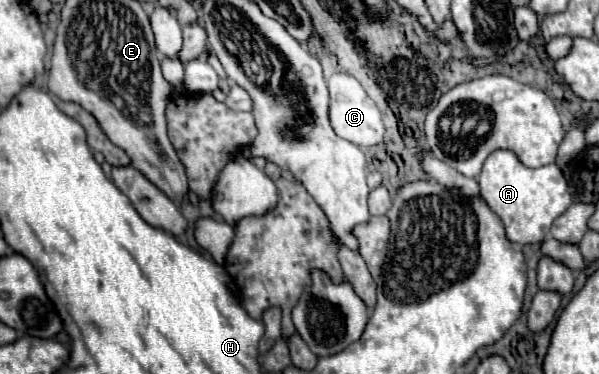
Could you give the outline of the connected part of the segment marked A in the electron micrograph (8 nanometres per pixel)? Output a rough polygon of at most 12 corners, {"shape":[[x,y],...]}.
{"shape":[[494,150],[480,196],[514,244],[542,242],[572,204],[556,164]]}

